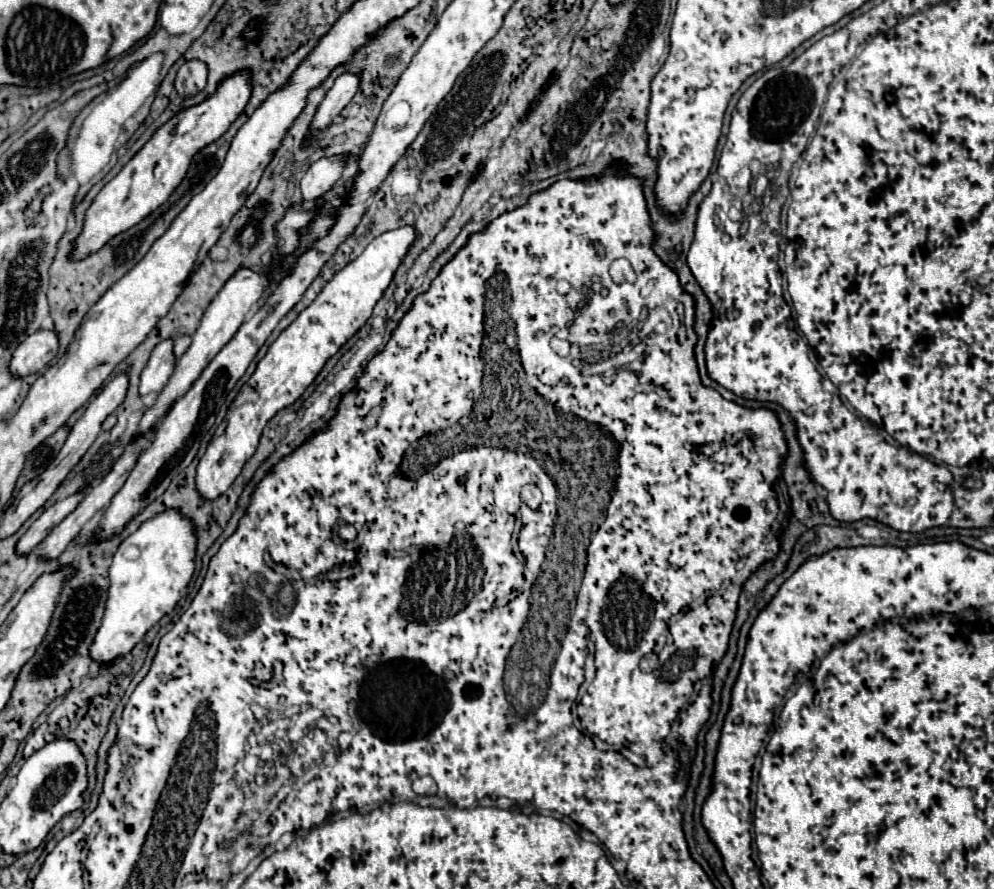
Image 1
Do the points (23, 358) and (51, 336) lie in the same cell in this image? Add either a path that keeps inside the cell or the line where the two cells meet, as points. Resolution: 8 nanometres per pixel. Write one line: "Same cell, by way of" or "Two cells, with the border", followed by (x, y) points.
Same cell, by way of (22, 356)

